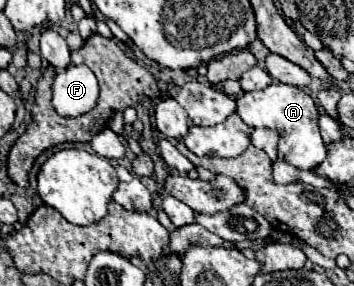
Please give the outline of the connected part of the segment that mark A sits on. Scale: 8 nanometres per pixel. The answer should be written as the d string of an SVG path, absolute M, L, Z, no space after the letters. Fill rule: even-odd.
M270 84L264 90L244 92L236 98L240 118L252 128L276 128L280 130L278 158L298 170L314 170L326 158L326 144L318 132L318 108L314 100L298 86Z

